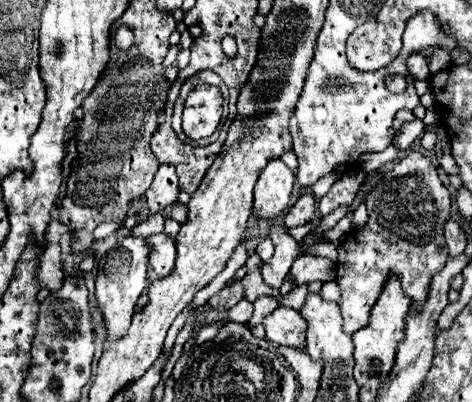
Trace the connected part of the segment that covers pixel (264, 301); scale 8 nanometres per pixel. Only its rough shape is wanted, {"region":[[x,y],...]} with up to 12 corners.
{"region":[[273,296],[257,298],[249,326],[263,318],[279,306]]}

